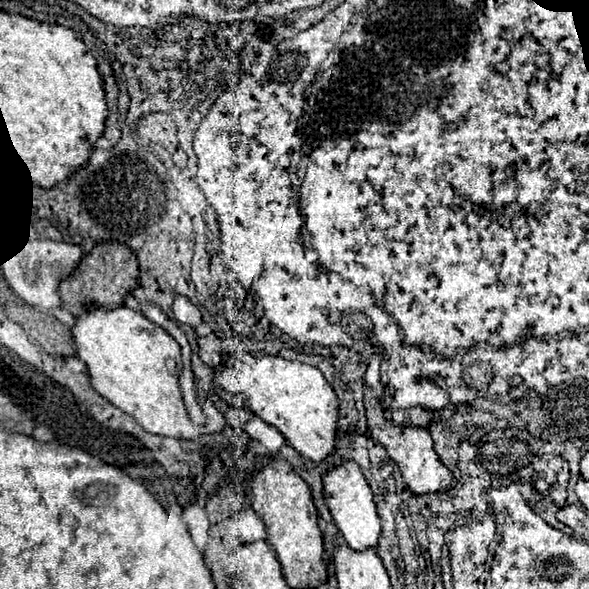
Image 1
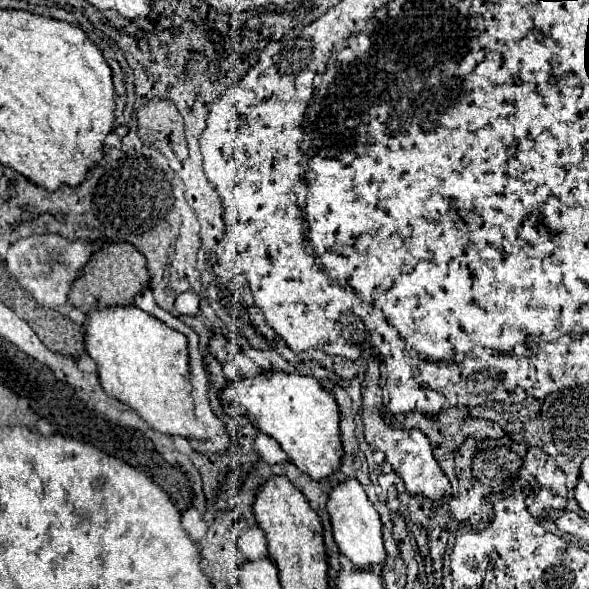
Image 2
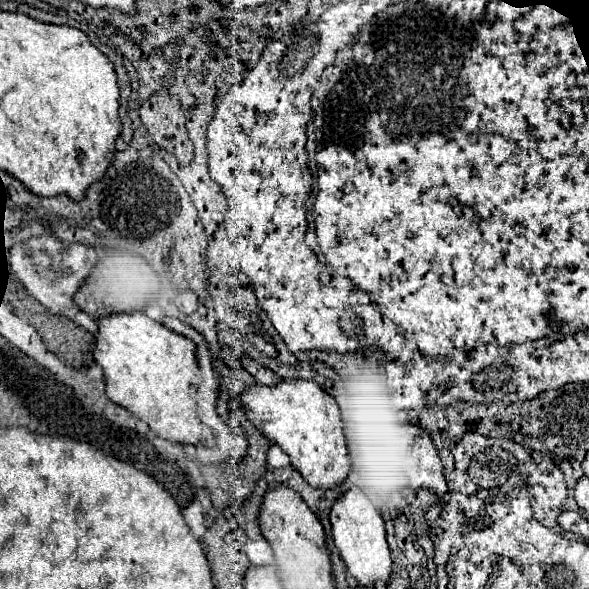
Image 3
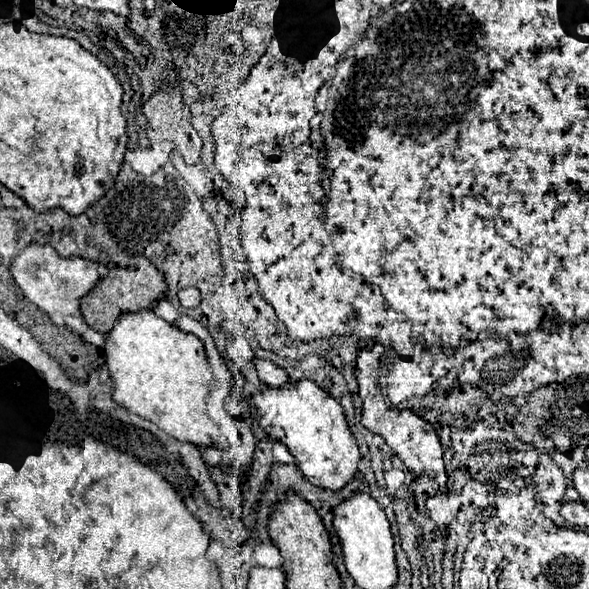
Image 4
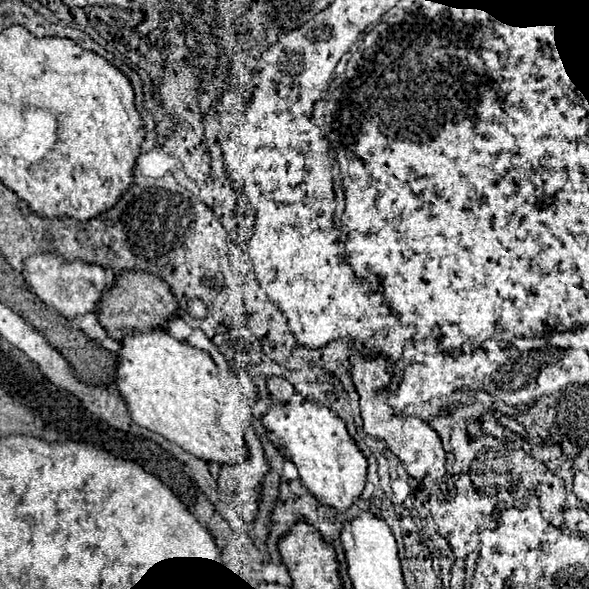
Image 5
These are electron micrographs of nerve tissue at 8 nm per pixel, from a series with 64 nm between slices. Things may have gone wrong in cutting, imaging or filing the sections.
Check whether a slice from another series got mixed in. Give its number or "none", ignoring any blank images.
none

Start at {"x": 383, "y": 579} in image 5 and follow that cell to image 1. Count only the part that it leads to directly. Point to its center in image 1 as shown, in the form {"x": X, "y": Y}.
{"x": 350, "y": 498}

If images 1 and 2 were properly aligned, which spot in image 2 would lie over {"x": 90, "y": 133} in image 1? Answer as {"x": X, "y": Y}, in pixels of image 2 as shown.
{"x": 93, "y": 125}

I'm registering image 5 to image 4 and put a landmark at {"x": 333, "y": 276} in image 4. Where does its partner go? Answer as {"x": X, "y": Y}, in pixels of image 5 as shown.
{"x": 336, "y": 286}

